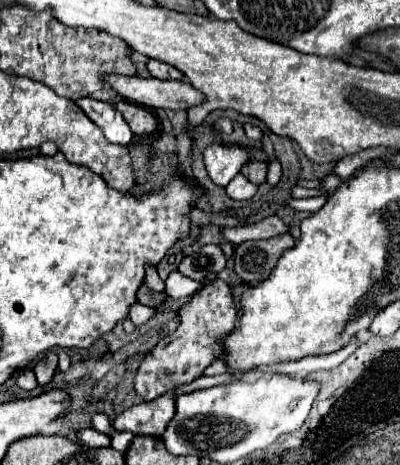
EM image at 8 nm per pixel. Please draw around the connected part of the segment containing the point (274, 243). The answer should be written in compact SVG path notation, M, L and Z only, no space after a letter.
M289 233L275 235L271 239L243 241L235 249L235 273L247 285L257 285L263 277L269 277L275 261L291 245L295 245L295 241Z

